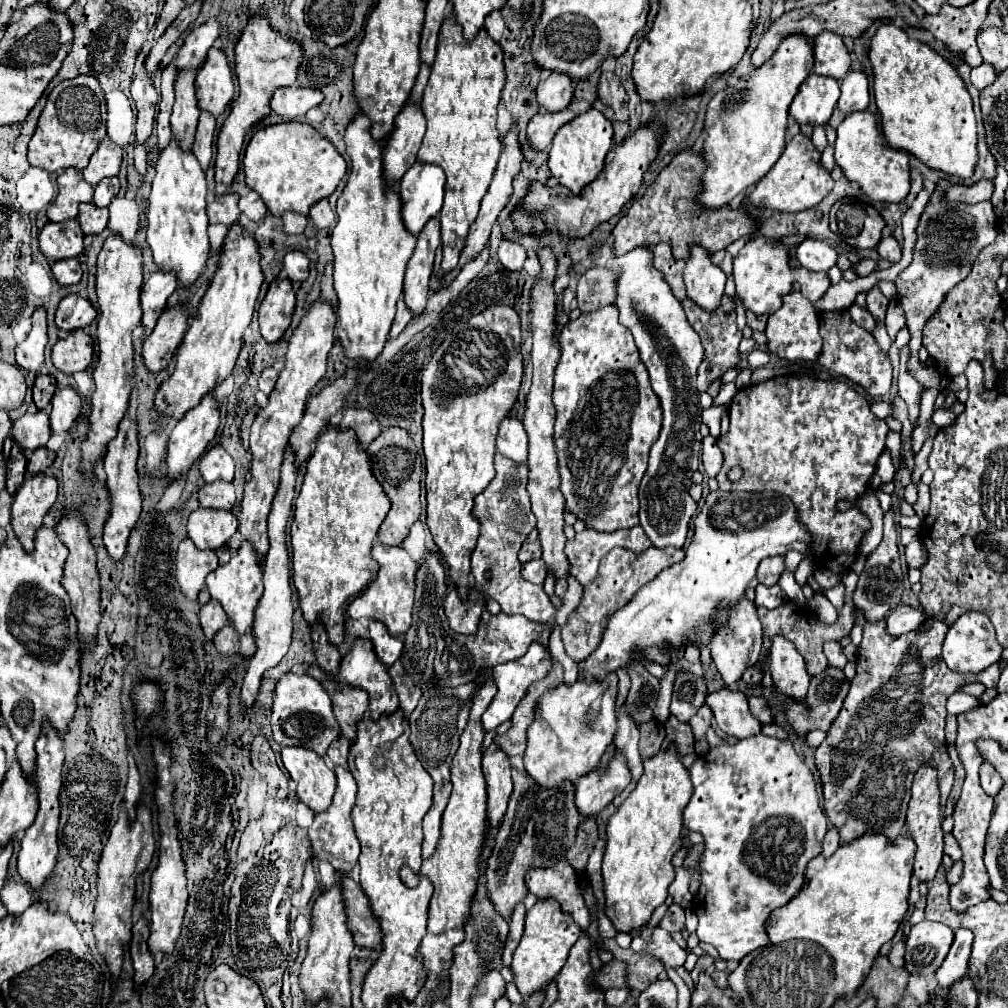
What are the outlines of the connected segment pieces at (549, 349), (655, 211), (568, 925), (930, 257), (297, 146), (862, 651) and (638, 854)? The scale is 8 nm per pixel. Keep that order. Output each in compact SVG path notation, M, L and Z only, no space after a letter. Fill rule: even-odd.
M544 246L538 250L538 260L540 260L540 274L530 290L530 326L532 326L532 340L534 340L534 348L530 354L532 366L534 366L534 374L532 374L532 386L530 392L526 396L526 410L522 414L522 424L524 430L528 434L528 484L526 490L530 494L530 504L532 504L532 512L536 516L536 528L540 534L540 544L544 550L542 560L546 564L542 564L540 560L530 560L526 564L522 564L522 576L524 580L532 582L532 584L542 584L548 570L552 570L556 574L556 578L560 576L568 576L570 564L564 556L564 542L566 536L562 532L564 528L564 498L560 492L560 474L558 474L558 458L556 458L556 450L554 450L554 404L552 404L552 384L554 384L554 370L558 366L558 358L560 358L560 346L558 346L558 338L556 338L556 300L558 294L554 292L554 278L556 278L556 256L554 252Z
M690 148L678 152L672 162L658 174L658 178L646 188L644 196L634 200L628 212L618 220L612 230L612 248L614 254L626 254L638 246L656 246L658 242L668 242L672 246L674 258L688 258L688 248L692 244L702 244L710 254L718 250L726 250L738 238L750 236L760 222L748 216L748 210L740 206L732 210L730 206L722 206L718 210L706 210L698 206L698 194L702 192L702 174L706 170L706 162L700 152L692 152Z
M554 898L538 900L526 912L524 934L522 934L518 948L514 950L512 966L510 966L520 994L522 996L534 994L536 990L542 990L550 980L554 980L556 974L566 964L568 952L578 938L580 938L580 926L576 926L576 922L570 918L570 914L560 910L560 906L558 906L558 902L554 902Z
M940 180L930 202L926 204L926 210L920 218L918 224L918 242L914 248L914 258L912 264L898 274L894 280L898 288L898 304L902 306L906 314L906 326L912 334L910 340L910 360L908 360L908 372L924 384L924 388L946 388L946 380L940 378L936 370L926 370L918 362L918 350L922 342L922 328L926 320L936 312L936 308L944 302L946 294L962 282L972 268L972 262L976 260L978 252L992 244L998 234L998 218L994 214L994 208L990 202L980 202L980 204L958 204L958 202L944 202L942 200L942 190L950 186L948 180Z
M282 122L258 130L246 146L244 174L248 188L256 190L270 214L282 216L292 210L308 214L310 206L330 194L346 174L346 160L330 140L306 122Z
M854 606L856 624L864 628L864 638L856 652L856 676L838 718L832 722L826 740L816 750L816 768L822 776L824 808L830 822L840 830L840 842L850 842L866 832L880 832L888 838L896 838L902 832L906 820L906 808L910 800L912 776L924 764L930 764L938 774L954 774L952 760L946 752L944 724L946 724L946 700L964 684L980 682L986 688L996 688L1000 678L998 664L992 664L982 674L958 674L952 672L942 660L942 640L948 632L948 624L942 620L928 620L916 632L890 638L886 622L866 622L862 610Z
M674 746L666 752L658 752L654 758L644 760L644 772L636 784L636 790L622 802L622 806L610 816L606 824L606 852L602 862L602 882L606 896L606 916L614 924L616 932L630 934L650 922L652 912L664 904L668 886L674 880L672 856L682 846L682 810L692 794L690 774L682 766Z

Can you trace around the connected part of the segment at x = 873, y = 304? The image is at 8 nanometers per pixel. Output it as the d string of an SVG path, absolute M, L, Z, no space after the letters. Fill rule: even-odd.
M874 286L874 288L866 294L866 310L868 310L876 320L884 320L886 308L888 308L888 298L880 292L878 286Z

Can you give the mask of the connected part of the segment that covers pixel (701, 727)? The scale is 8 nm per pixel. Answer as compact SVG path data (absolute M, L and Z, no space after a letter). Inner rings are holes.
M704 704L704 706L690 718L690 726L692 726L692 730L694 730L696 740L700 740L702 736L706 736L706 730L710 728L710 724L712 724L712 710L710 710L710 706Z

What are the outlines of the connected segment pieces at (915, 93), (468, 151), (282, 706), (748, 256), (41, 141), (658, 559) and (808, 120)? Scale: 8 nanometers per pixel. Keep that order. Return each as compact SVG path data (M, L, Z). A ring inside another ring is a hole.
M894 24L878 28L868 58L874 68L874 98L886 142L892 148L906 150L932 170L968 180L978 164L976 116L972 98L956 68L928 44L908 38Z
M448 16L442 22L436 62L422 98L422 112L428 128L418 150L418 162L436 164L446 174L446 196L440 212L442 272L450 272L458 266L468 230L478 216L480 200L490 186L500 156L496 106L504 90L502 60L502 48L486 34L486 30L480 30L472 42L466 42L454 16Z
M286 672L276 684L270 726L274 742L282 748L302 746L314 750L320 756L326 756L326 750L332 744L332 740L340 736L340 726L334 718L328 692L312 676L296 676L292 672Z
M764 236L750 238L744 248L734 258L734 282L736 292L742 298L744 306L754 314L772 314L782 306L782 296L792 292L792 284L800 285L800 292L812 303L820 300L824 292L830 288L830 278L827 272L813 272L802 266L790 266L790 250L778 242Z
M76 76L52 88L48 102L40 114L36 132L30 140L28 162L48 172L76 168L84 170L98 142L106 136L106 100L94 76Z
M650 546L648 550L644 550L640 554L636 554L632 550L626 550L626 548L610 550L602 558L600 568L598 568L598 576L594 578L594 582L590 582L590 586L584 586L582 602L578 604L574 614L570 614L566 626L560 628L566 654L574 662L586 660L596 650L596 646L600 644L602 632L604 632L604 628L608 624L608 618L616 610L626 606L644 584L654 580L664 568L680 562L682 558L684 558L682 548L654 548L654 546Z
M810 74L790 104L798 124L826 124L840 98L840 84L830 76Z

